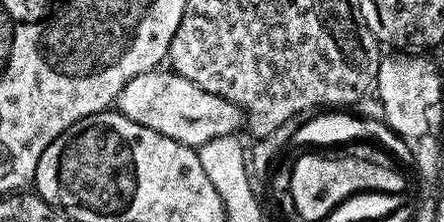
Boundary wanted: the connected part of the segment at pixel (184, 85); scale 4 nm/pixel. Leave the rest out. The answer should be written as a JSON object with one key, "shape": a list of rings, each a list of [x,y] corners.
{"shape":[[[160,67],[151,69],[148,73],[134,75],[134,79],[125,83],[114,102],[118,112],[134,123],[142,123],[142,127],[150,127],[178,143],[193,147],[210,143],[210,139],[231,137],[239,125],[241,128],[242,111],[237,105],[218,95],[210,95],[210,91],[202,91],[198,83],[190,83],[190,79],[182,75],[162,70]]]}

